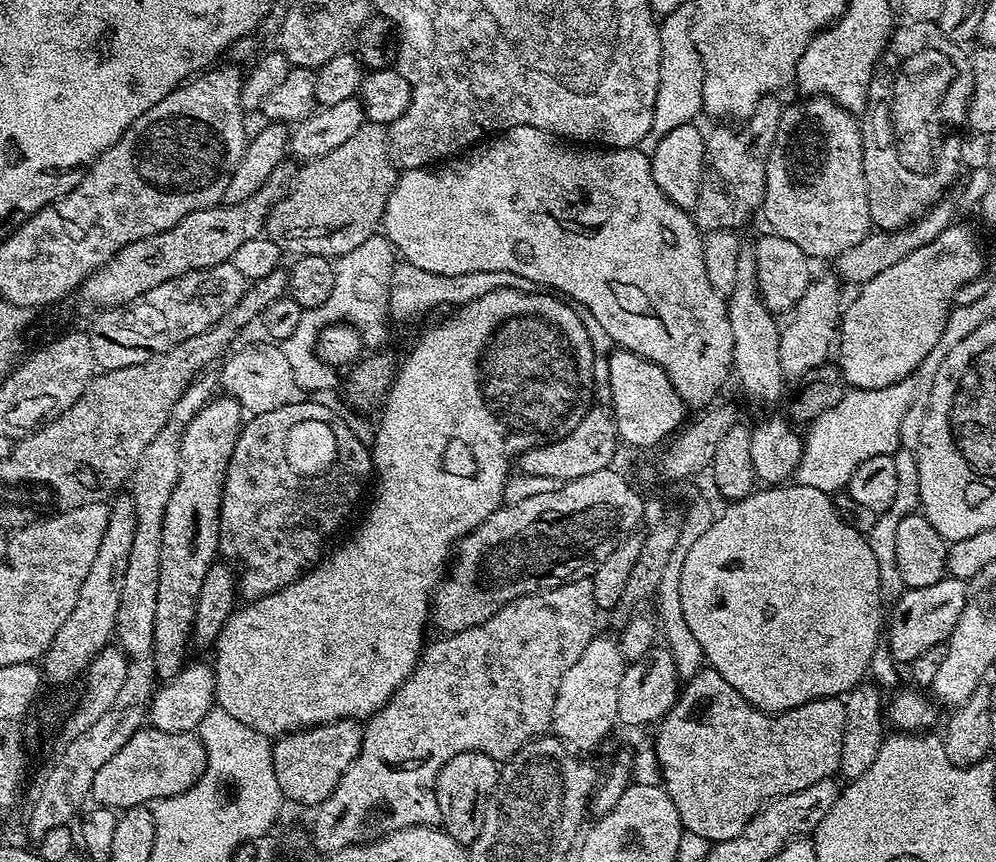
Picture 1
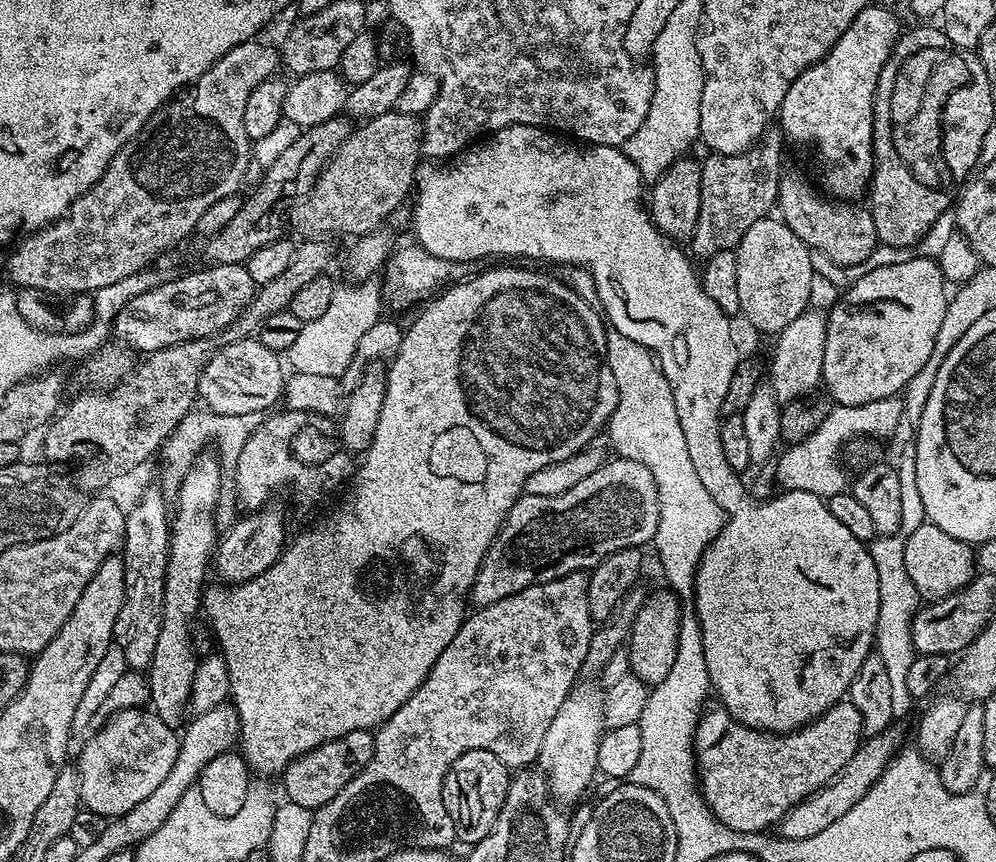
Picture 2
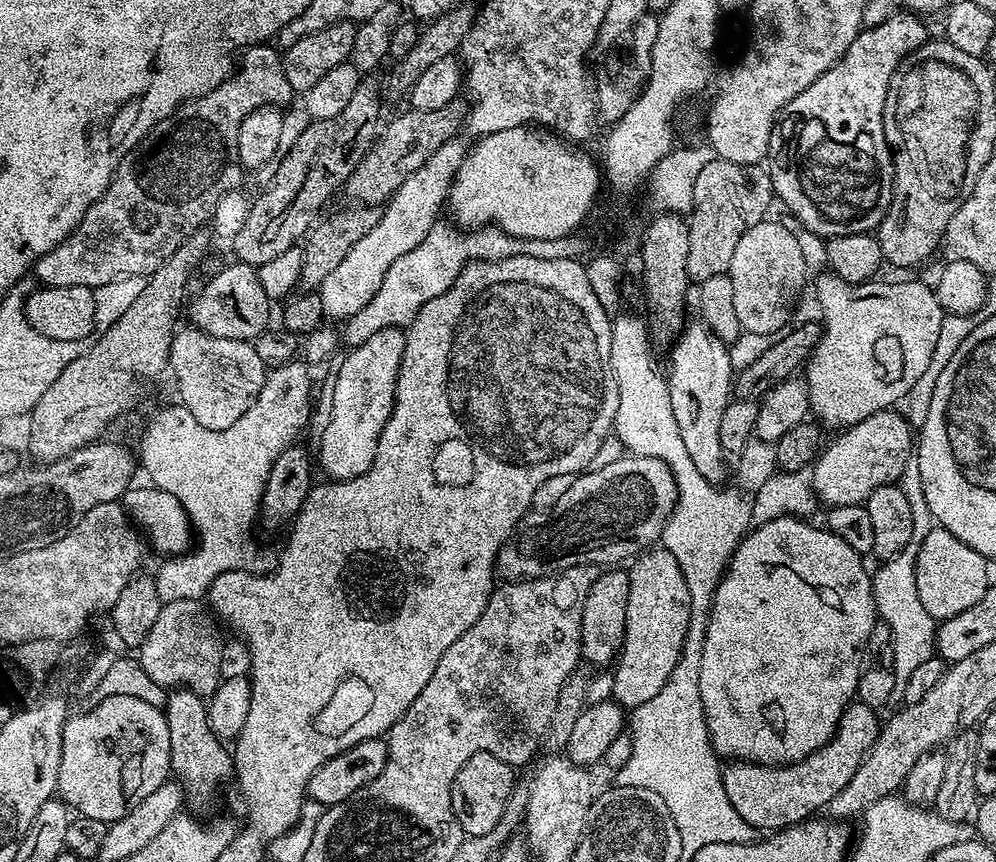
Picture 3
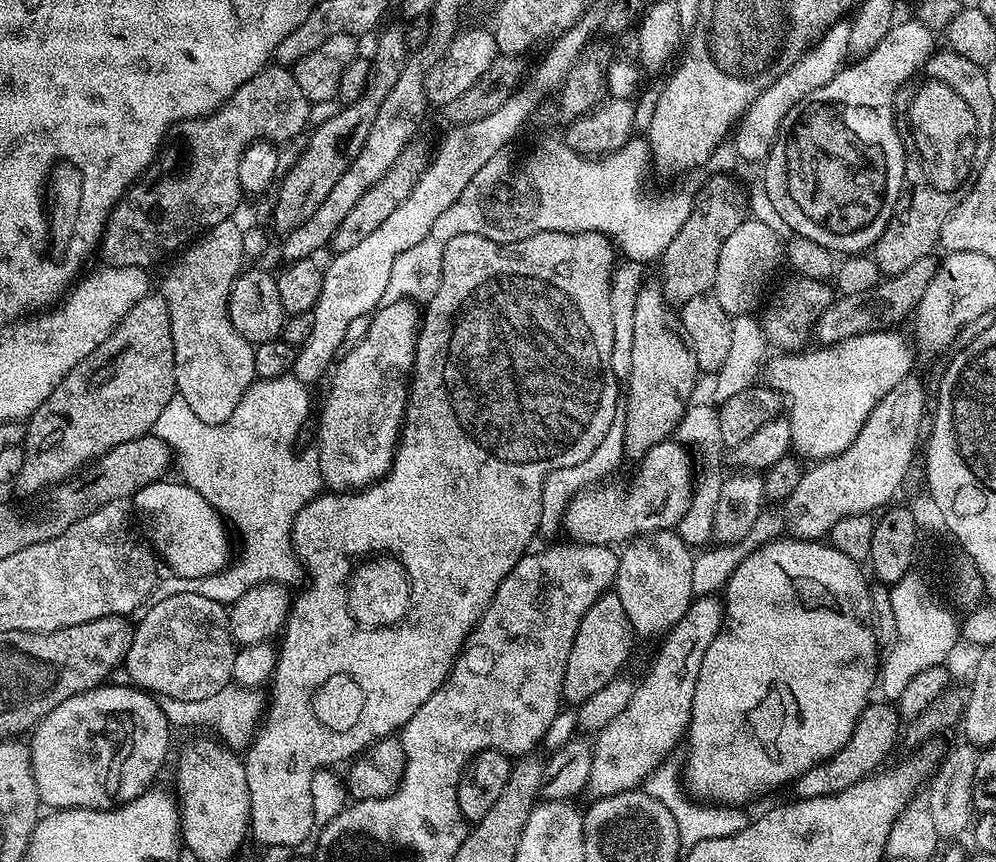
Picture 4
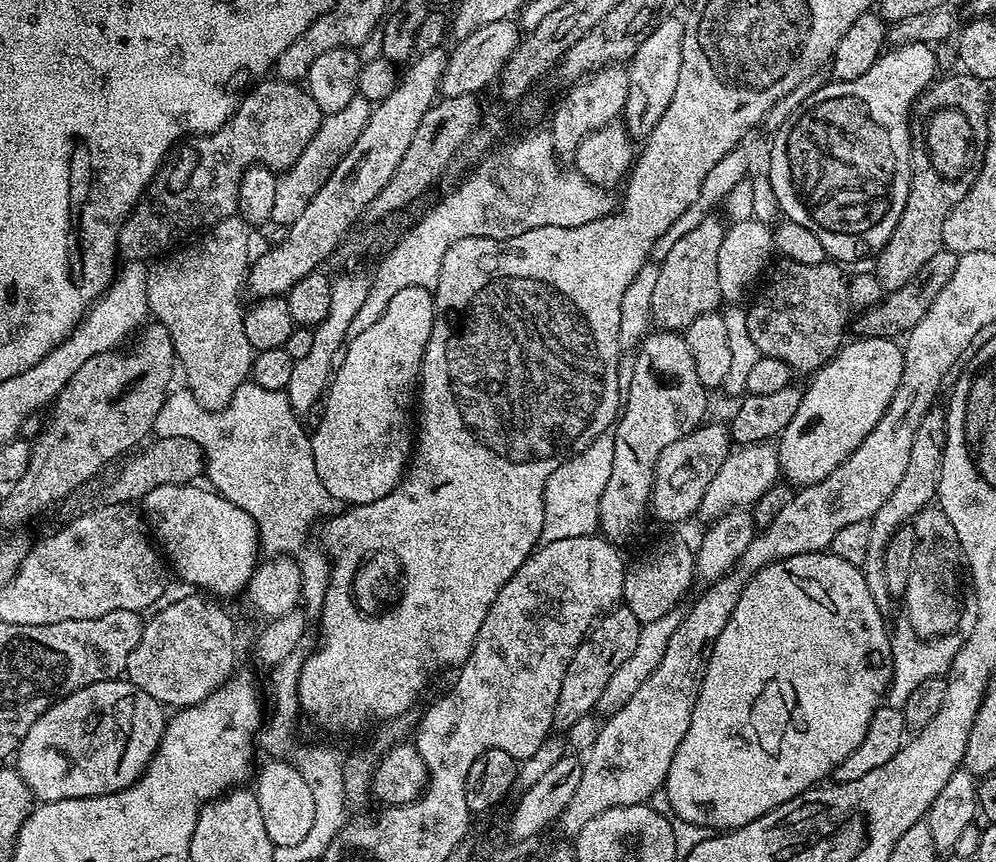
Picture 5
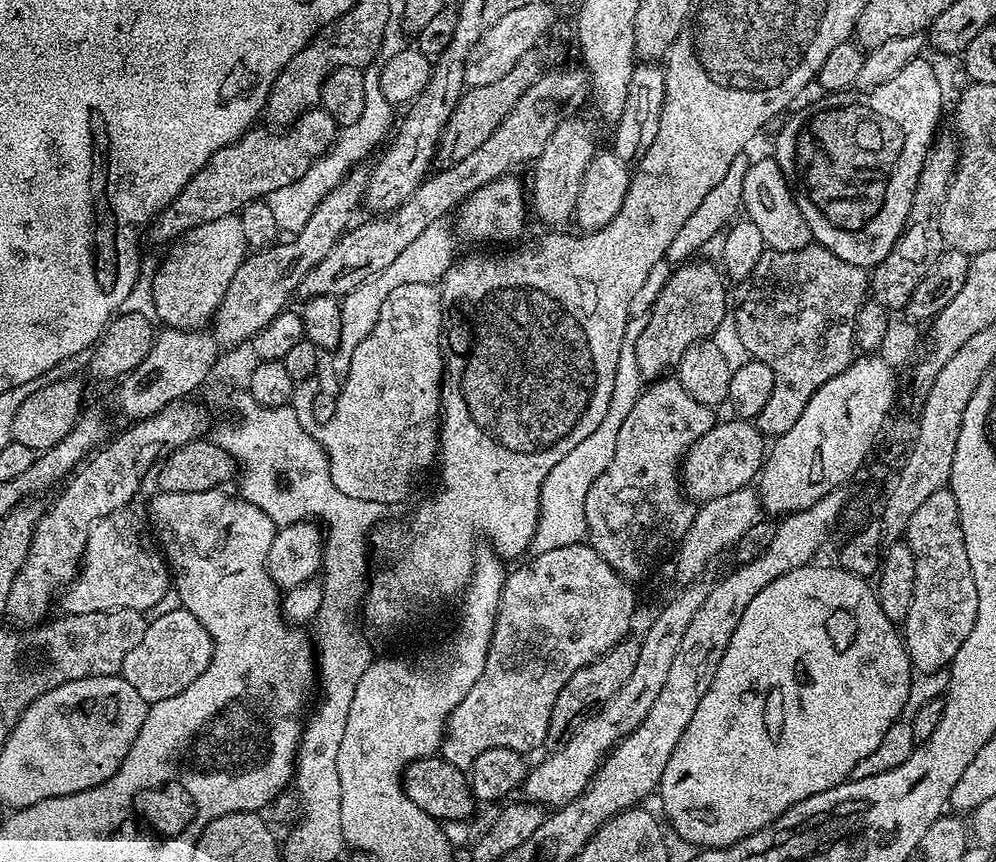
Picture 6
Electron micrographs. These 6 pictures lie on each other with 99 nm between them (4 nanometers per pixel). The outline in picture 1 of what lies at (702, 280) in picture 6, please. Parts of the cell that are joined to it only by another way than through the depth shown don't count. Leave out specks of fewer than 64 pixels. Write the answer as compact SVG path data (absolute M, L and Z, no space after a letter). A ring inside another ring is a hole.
M773 94L760 99L760 104L754 114L743 121L739 126L720 126L706 136L704 146L704 177L702 190L698 194L698 202L694 209L694 219L701 233L726 232L743 229L743 224L752 215L761 211L766 190L766 162L770 150L774 146L774 138L778 138L778 122L782 118L785 105L780 104L781 97Z

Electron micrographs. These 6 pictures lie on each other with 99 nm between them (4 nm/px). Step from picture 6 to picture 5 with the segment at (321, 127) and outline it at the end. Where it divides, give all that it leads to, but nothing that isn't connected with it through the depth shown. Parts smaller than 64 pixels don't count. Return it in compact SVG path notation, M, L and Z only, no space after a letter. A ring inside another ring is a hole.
M265 78L253 84L240 99L236 112L221 128L206 136L189 139L183 145L184 153L180 153L180 150L173 151L161 164L156 177L148 184L147 193L141 196L140 201L132 208L132 213L124 219L116 243L119 255L125 261L155 261L161 254L175 249L184 240L183 236L191 237L201 230L214 227L227 216L237 215L238 190L245 170L254 164L264 164L277 174L286 168L292 168L294 162L298 162L298 154L306 150L310 138L314 138L319 130L321 119L318 102L314 102L314 98L310 98L310 94L299 83Z

